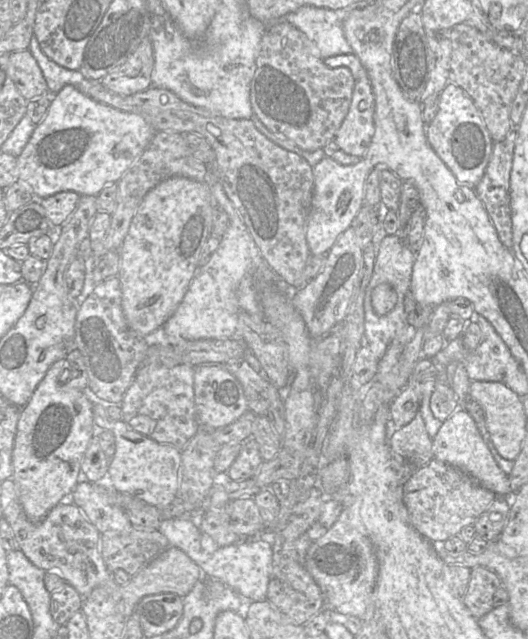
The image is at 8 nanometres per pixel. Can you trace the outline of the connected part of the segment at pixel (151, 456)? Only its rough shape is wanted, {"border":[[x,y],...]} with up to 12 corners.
{"border":[[110,420],[113,433],[107,484],[158,509],[177,497],[181,451]]}

